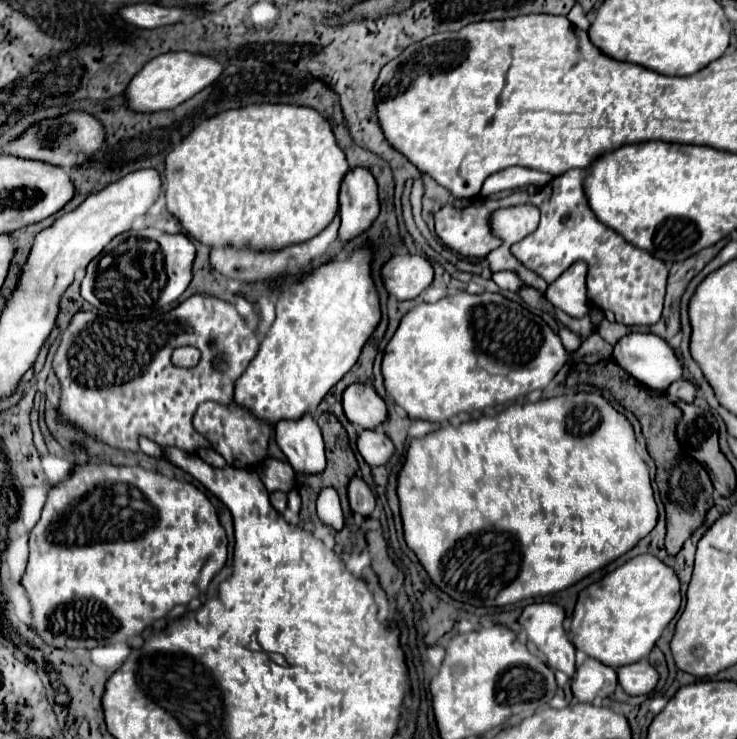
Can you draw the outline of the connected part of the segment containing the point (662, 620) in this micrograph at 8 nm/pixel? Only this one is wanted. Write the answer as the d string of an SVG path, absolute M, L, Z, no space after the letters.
M640 554L628 560L626 564L622 564L620 568L616 568L614 572L610 572L608 576L604 576L600 582L594 582L592 586L580 592L572 616L572 630L576 634L574 646L606 666L620 668L626 664L634 664L652 652L656 640L662 636L666 626L680 610L680 604L682 604L682 596L680 596L680 580L676 572L654 554Z

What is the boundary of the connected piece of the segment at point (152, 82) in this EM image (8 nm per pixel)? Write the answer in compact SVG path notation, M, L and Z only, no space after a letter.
M166 52L154 60L150 60L128 84L126 98L130 108L136 112L158 112L176 108L184 100L198 94L202 88L210 86L220 74L224 72L222 64L206 54L192 54L192 52Z

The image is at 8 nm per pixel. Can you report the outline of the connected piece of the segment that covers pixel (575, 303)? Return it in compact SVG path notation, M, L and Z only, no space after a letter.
M574 262L556 282L552 282L546 290L546 300L564 310L572 318L582 318L588 314L586 300L586 264Z

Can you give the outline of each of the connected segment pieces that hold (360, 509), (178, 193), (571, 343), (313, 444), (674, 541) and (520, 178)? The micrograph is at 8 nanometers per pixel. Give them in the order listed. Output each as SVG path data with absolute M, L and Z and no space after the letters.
M354 476L348 484L348 500L350 500L350 508L362 516L370 516L374 512L376 506L376 496L372 492L372 488L360 478Z
M254 104L254 106L242 106L242 108L232 108L226 112L220 112L218 116L210 116L202 120L200 124L194 126L194 132L186 136L180 144L176 144L164 160L164 198L166 198L166 208L172 216L176 216L182 224L182 228L196 240L200 240L206 246L250 246L256 250L280 250L290 244L304 242L312 236L316 236L320 230L324 230L330 220L338 214L338 190L344 174L348 172L348 164L344 158L344 152L338 148L332 128L328 120L318 114L316 110L308 106L294 106L294 104Z
M556 320L556 322L559 325L558 334L560 336L560 339L561 339L563 345L565 346L565 348L569 352L573 352L573 351L577 350L582 343L582 338L579 335L571 332L564 325L562 325L559 320Z
M312 414L276 424L276 442L296 472L322 472L326 466L322 432Z
M602 360L592 366L576 364L572 368L568 384L574 384L574 382L590 382L596 388L610 388L616 400L622 402L628 410L632 410L638 416L648 452L656 462L656 470L658 470L656 484L660 488L660 496L666 506L666 522L668 522L666 548L668 548L668 554L678 554L684 540L704 522L704 516L712 506L712 492L714 492L714 486L706 468L698 460L684 456L680 450L676 428L678 428L678 420L682 418L682 410L674 402L670 402L664 392L660 396L648 394L648 388L642 382L634 380L614 360Z
M504 168L502 172L496 172L496 176L490 176L490 180L484 182L480 196L490 196L502 190L522 188L522 186L540 186L546 184L552 176L544 172L534 172L528 168Z

